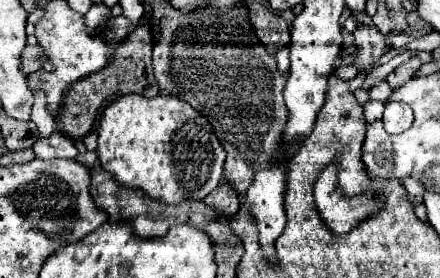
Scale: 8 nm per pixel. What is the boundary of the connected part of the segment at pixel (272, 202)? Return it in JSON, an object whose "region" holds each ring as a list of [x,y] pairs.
{"region":[[[274,164],[264,172],[258,172],[248,194],[246,204],[252,208],[254,218],[260,226],[260,246],[264,256],[274,262],[274,240],[280,236],[286,224],[286,214],[282,206],[282,196],[286,188],[286,176],[282,166]]]}

